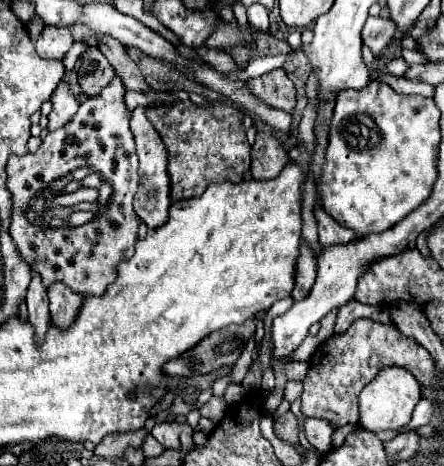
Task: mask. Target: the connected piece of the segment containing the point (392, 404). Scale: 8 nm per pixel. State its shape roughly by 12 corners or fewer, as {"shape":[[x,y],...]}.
{"shape":[[386,367],[360,393],[358,425],[410,423],[422,397],[406,369]]}

